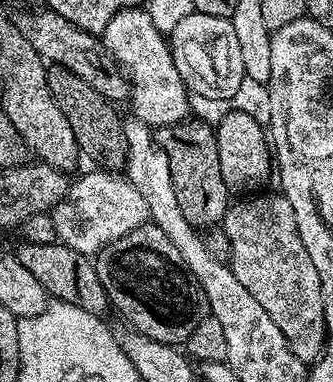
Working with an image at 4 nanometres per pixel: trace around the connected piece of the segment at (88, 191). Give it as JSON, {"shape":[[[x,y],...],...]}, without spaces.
{"shape":[[[92,171],[85,177],[71,182],[67,196],[57,202],[50,210],[56,236],[63,244],[74,251],[96,255],[99,249],[107,247],[111,241],[124,237],[127,233],[135,234],[143,221],[149,220],[146,199],[138,195],[127,176],[116,171]]]}

